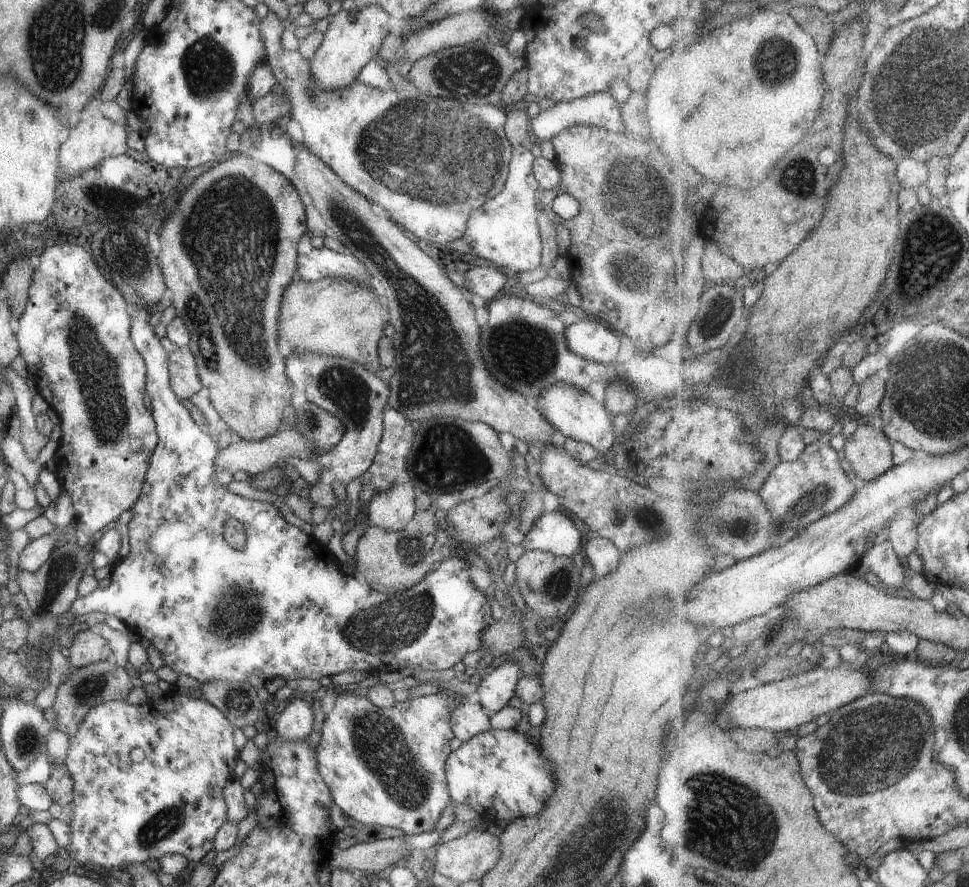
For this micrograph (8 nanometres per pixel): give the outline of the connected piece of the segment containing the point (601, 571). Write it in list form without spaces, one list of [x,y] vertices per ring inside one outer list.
[[[603,537],[590,538],[583,548],[587,560],[589,560],[593,578],[601,578],[618,565],[621,551],[611,542]]]

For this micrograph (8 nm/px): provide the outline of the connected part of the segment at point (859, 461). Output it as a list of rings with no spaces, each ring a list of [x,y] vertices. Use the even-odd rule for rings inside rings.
[[[862,425],[846,439],[842,456],[851,464],[855,475],[868,483],[894,467],[891,445],[882,430]]]

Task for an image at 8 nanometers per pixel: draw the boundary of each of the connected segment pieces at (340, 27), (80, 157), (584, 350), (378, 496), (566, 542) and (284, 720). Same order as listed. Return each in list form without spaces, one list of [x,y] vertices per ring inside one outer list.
[[[380,4],[365,5],[346,11],[341,8],[331,16],[327,29],[322,33],[323,40],[310,60],[310,75],[320,89],[338,89],[347,87],[367,64],[375,57],[383,37],[389,33],[388,14]]]
[[[101,114],[86,119],[79,118],[67,131],[61,139],[58,150],[59,179],[63,179],[63,176],[65,179],[77,176],[85,169],[90,169],[102,158],[123,154],[128,148],[126,145],[127,126],[115,123]]]
[[[580,319],[564,328],[567,348],[577,356],[596,363],[614,362],[619,350],[619,340],[613,329],[597,322]]]
[[[401,482],[375,493],[366,506],[368,524],[384,531],[400,531],[416,510],[414,496],[414,488]]]
[[[555,510],[543,512],[533,522],[527,534],[524,534],[520,546],[525,551],[539,549],[552,555],[571,558],[579,548],[580,535],[573,522],[565,515]]]
[[[295,693],[291,700],[285,702],[276,718],[276,734],[282,739],[293,740],[307,737],[313,724],[313,710],[311,704],[302,699],[300,693]]]

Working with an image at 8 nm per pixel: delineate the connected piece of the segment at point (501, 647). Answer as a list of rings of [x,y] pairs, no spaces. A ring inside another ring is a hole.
[[[508,619],[491,622],[480,635],[483,646],[490,648],[489,652],[499,654],[510,653],[525,644],[521,627]]]

